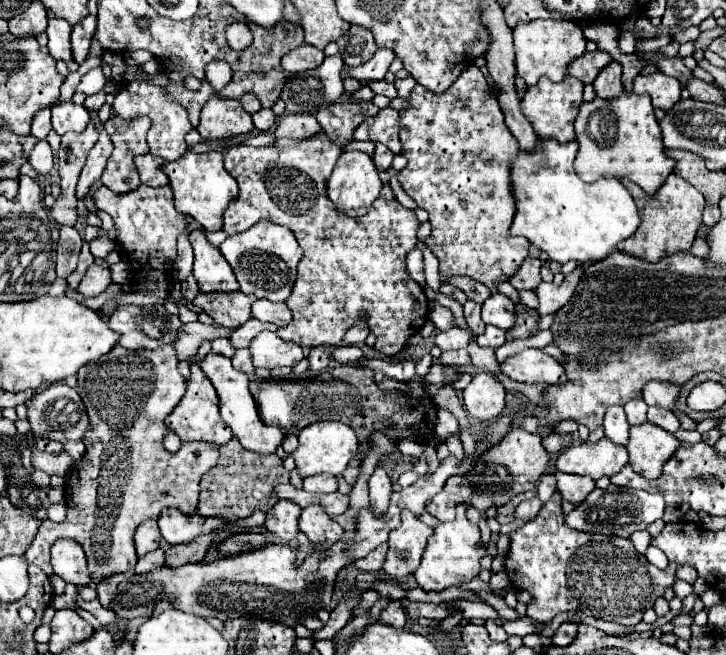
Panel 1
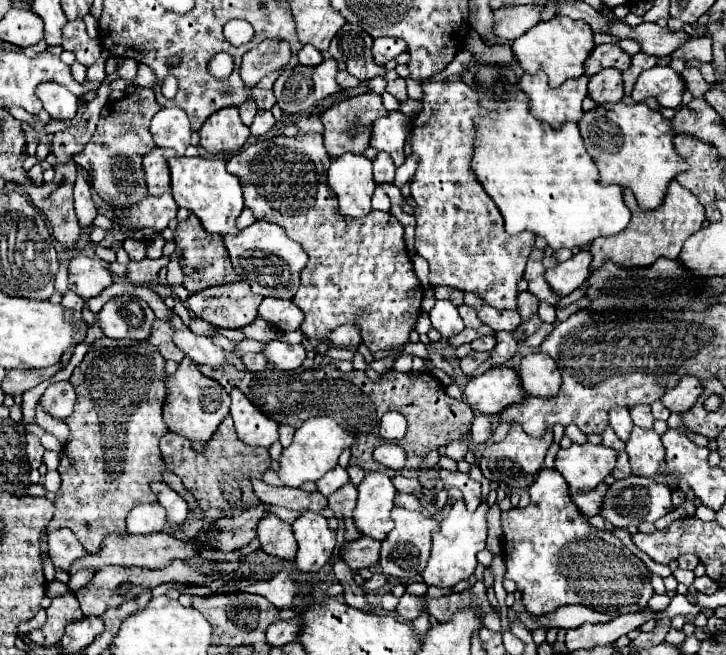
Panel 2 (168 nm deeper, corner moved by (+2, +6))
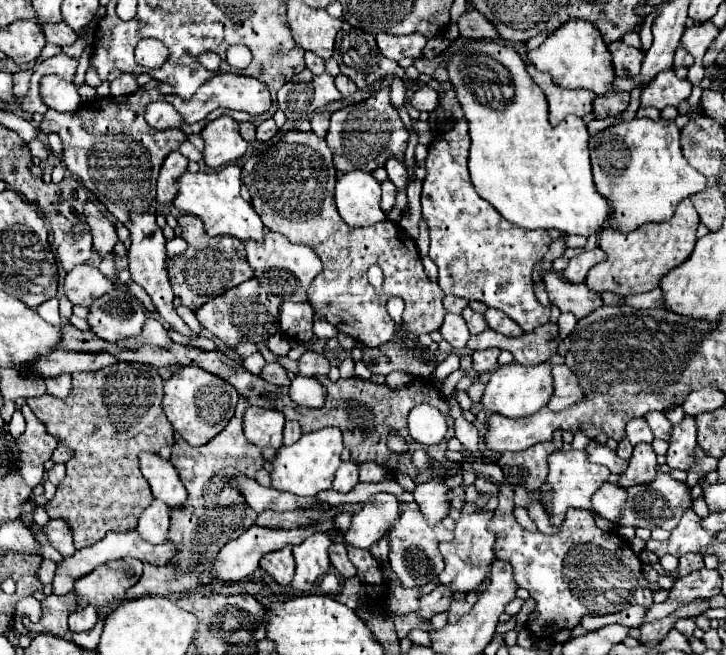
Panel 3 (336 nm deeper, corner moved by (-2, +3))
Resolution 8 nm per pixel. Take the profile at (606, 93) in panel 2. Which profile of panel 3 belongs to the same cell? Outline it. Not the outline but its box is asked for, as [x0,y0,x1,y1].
[594,89,630,119]

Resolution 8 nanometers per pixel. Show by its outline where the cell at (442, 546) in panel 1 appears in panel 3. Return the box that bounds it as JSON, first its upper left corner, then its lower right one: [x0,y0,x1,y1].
[440,511,496,593]

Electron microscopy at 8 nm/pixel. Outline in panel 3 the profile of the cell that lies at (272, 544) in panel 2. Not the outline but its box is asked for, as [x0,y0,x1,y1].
[260,545,294,585]

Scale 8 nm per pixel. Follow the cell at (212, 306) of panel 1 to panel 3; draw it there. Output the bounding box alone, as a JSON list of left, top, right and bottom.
[196,279,282,347]

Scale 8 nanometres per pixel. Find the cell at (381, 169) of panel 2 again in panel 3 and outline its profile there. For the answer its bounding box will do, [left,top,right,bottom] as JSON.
[380,179,398,213]

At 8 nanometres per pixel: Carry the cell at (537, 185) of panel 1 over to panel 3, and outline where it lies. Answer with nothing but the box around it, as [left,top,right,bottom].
[446,41,612,237]

